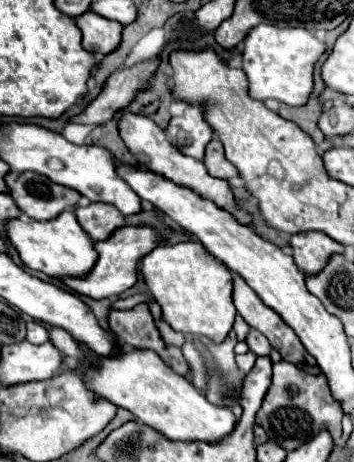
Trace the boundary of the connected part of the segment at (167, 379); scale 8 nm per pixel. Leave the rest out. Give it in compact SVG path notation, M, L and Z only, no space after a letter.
M120 351L122 355L106 359L106 357L98 357L100 365L86 369L84 365L78 365L82 371L86 371L86 379L88 379L88 387L94 393L100 393L100 397L106 397L108 401L112 401L116 407L128 409L138 421L146 423L148 427L160 431L166 439L170 441L204 441L204 443L218 443L224 437L228 437L234 427L236 427L236 417L232 413L230 407L218 407L212 405L204 393L200 393L186 377L180 377L178 373L174 373L154 351Z

